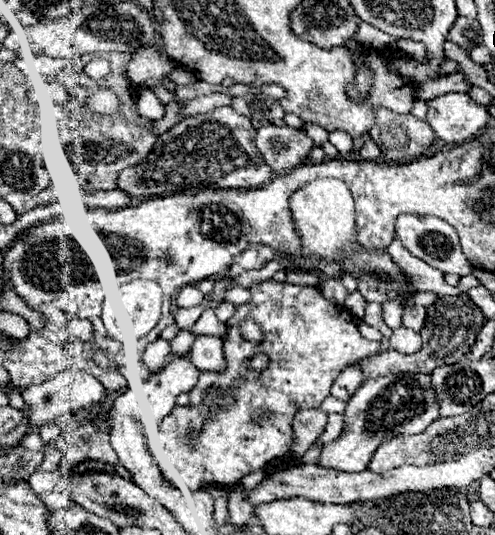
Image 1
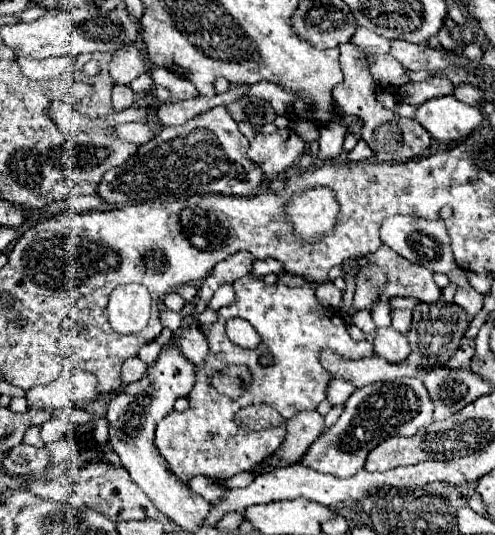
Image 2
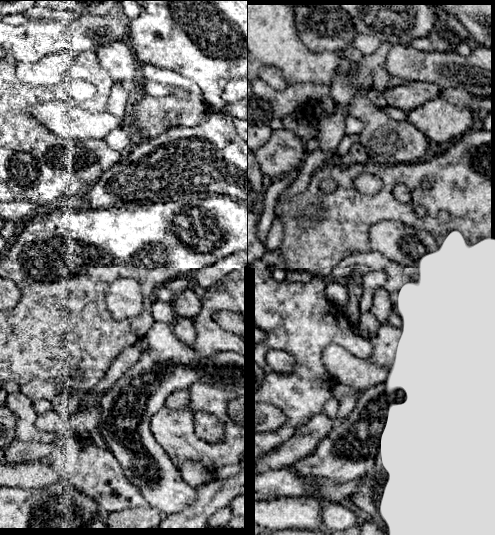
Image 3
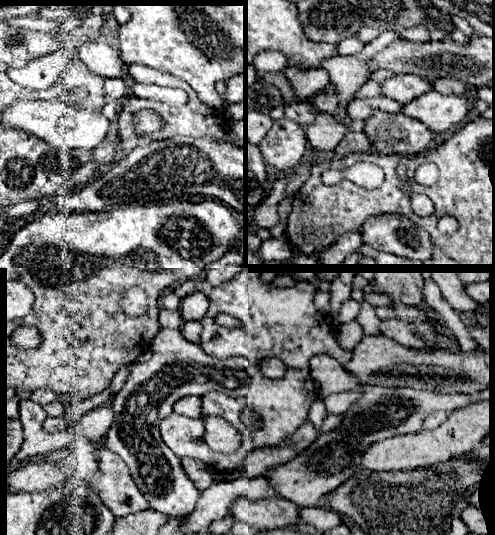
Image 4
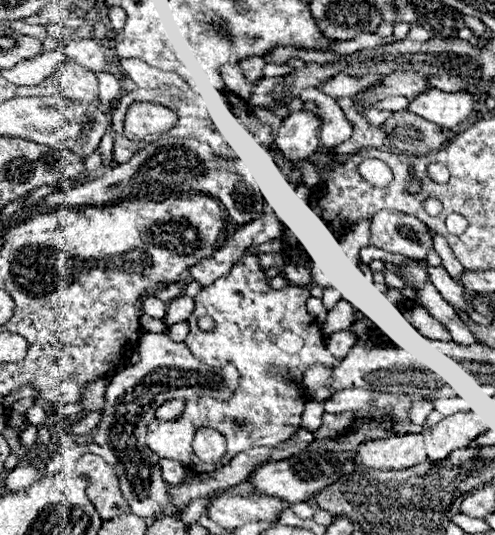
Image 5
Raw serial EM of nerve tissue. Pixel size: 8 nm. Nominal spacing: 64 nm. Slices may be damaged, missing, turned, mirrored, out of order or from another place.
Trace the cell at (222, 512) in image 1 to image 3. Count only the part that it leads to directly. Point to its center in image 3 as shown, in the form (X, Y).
(195, 475)

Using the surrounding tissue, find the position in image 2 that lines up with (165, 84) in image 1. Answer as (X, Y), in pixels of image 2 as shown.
(155, 88)

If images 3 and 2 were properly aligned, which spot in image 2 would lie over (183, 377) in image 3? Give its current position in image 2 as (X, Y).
(187, 384)

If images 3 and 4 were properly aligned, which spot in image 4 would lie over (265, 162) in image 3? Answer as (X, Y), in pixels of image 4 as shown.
(266, 154)

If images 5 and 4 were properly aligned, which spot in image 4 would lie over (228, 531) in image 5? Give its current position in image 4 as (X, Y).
(242, 524)

